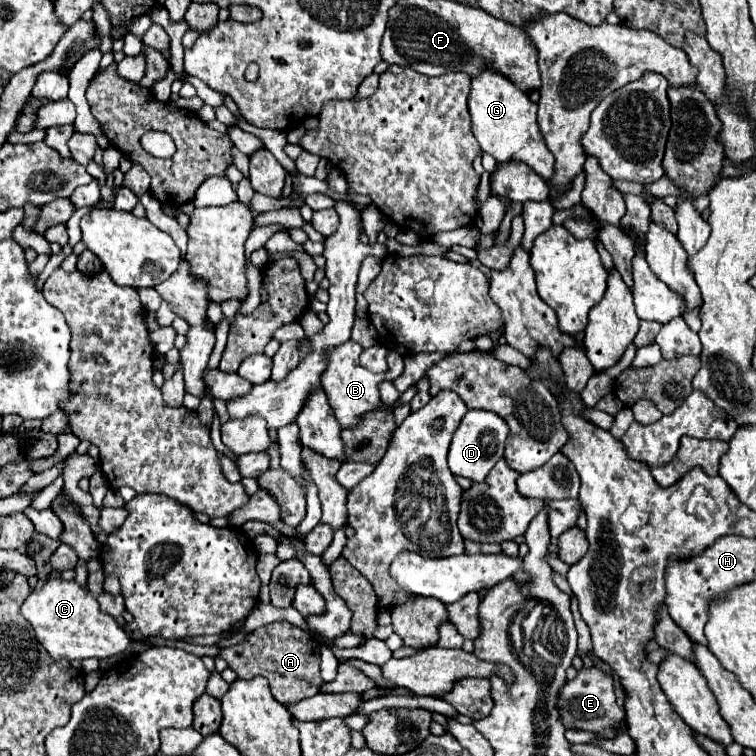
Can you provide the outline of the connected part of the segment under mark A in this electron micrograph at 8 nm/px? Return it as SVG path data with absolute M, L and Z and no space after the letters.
M277 621L259 627L253 633L249 633L245 641L221 649L217 657L225 659L227 665L241 679L265 675L269 679L273 697L281 705L289 705L305 697L313 697L315 693L319 693L319 687L323 683L323 679L319 679L319 645L307 631L291 625L289 621Z

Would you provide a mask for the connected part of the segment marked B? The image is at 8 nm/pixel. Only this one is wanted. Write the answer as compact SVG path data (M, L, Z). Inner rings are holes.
M351 339L347 343L341 343L339 347L331 347L331 351L325 351L327 367L323 371L321 385L323 385L323 391L329 399L341 427L355 427L357 421L363 417L363 413L375 409L381 403L379 389L377 389L379 381L383 381L383 379L393 381L395 377L399 377L403 373L403 357L397 351L389 350L387 354L389 367L387 375L375 375L375 373L363 369L361 363L359 363L359 355L361 355L361 345L351 341Z

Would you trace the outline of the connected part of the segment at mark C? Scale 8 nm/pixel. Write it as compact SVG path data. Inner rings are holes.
M61 577L47 579L41 589L33 589L21 605L21 615L31 623L39 645L53 659L107 659L123 653L131 645L125 629L111 615L105 615L99 609L97 599L89 591L81 589L75 581L65 581Z

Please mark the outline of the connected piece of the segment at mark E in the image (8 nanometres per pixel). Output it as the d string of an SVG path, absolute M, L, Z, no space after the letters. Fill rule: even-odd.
M597 667L581 669L573 681L567 681L563 685L563 691L559 695L559 713L567 729L577 727L583 731L595 731L607 739L615 737L615 725L625 719L625 711L615 701L613 677L609 673L599 671Z

